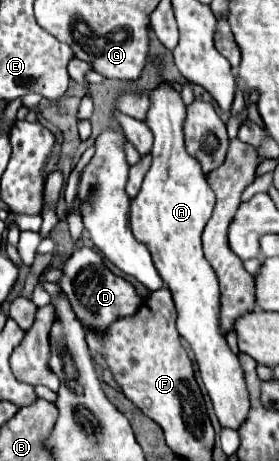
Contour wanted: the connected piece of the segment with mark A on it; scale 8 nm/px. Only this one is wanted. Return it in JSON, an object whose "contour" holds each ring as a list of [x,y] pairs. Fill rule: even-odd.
{"contour":[[[161,80],[157,88],[153,88],[149,92],[149,110],[145,116],[145,124],[151,128],[153,136],[155,136],[155,144],[151,150],[151,168],[145,174],[143,186],[139,190],[139,194],[133,198],[131,202],[131,228],[137,240],[145,242],[151,250],[153,256],[153,264],[159,272],[159,276],[163,278],[163,282],[167,284],[167,288],[173,294],[175,306],[177,306],[177,328],[179,334],[191,344],[203,382],[209,390],[209,396],[213,400],[213,408],[215,414],[221,422],[221,426],[227,428],[239,428],[241,422],[245,420],[245,414],[249,412],[249,390],[245,384],[245,372],[239,364],[239,358],[235,356],[235,352],[231,352],[227,338],[221,332],[221,292],[219,292],[219,280],[215,270],[211,268],[209,260],[205,258],[203,252],[203,244],[201,244],[201,234],[203,228],[207,224],[207,220],[213,214],[213,206],[215,206],[215,194],[213,190],[207,188],[205,182],[205,174],[201,172],[201,166],[197,164],[197,160],[193,160],[193,156],[187,154],[185,144],[183,144],[183,120],[185,120],[185,104],[181,100],[181,94],[173,88],[171,82]]]}

